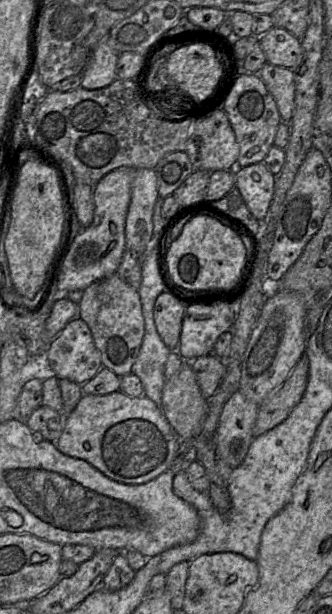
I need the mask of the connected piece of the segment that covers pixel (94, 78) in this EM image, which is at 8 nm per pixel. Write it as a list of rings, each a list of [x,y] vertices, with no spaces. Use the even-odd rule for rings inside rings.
[[[105,40],[98,43],[82,72],[81,87],[94,90],[110,85],[116,77],[119,55]]]

